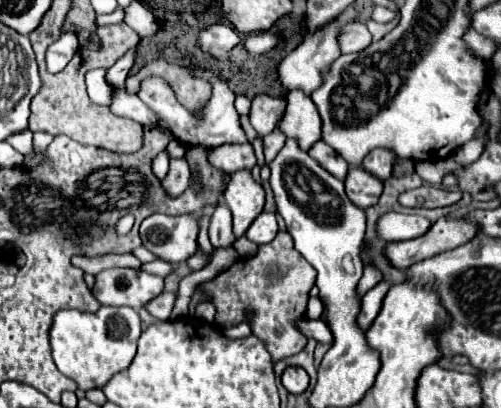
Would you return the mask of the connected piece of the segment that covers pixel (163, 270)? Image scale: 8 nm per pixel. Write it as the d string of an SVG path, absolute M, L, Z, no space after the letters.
M154 260L154 262L150 262L150 264L144 264L142 270L150 272L150 274L158 274L158 276L168 276L170 272L176 270L176 266L174 266L174 264L168 264L168 262L164 262L164 260Z

